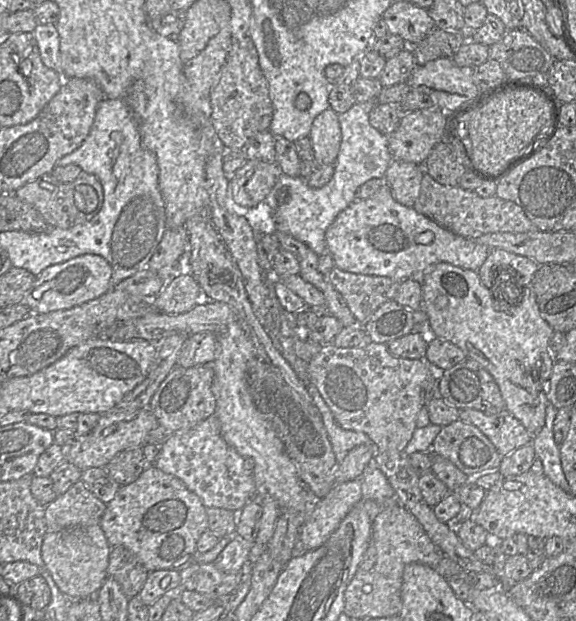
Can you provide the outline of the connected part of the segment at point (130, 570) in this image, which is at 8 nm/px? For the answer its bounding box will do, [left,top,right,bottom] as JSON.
[107,547,149,598]

